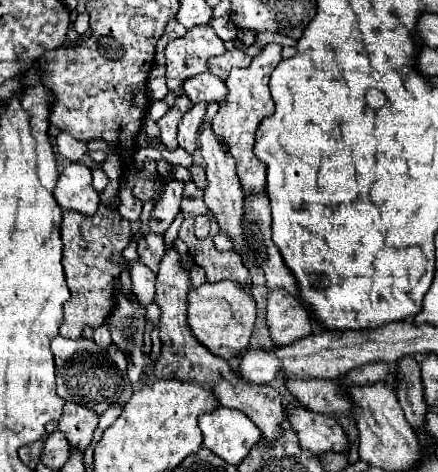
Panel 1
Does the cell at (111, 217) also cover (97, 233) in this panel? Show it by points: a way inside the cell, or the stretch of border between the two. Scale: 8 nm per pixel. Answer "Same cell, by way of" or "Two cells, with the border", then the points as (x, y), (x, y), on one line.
Same cell, by way of (106, 227)

